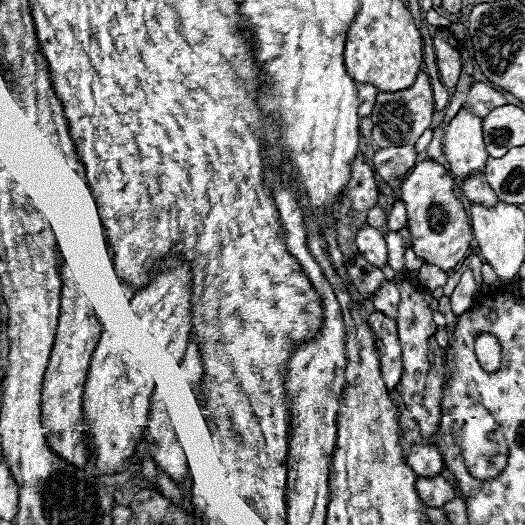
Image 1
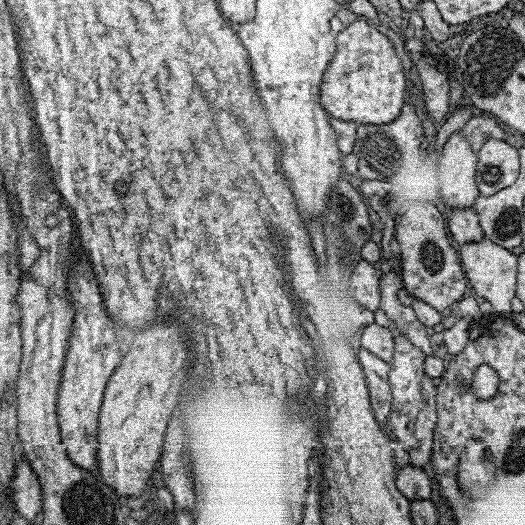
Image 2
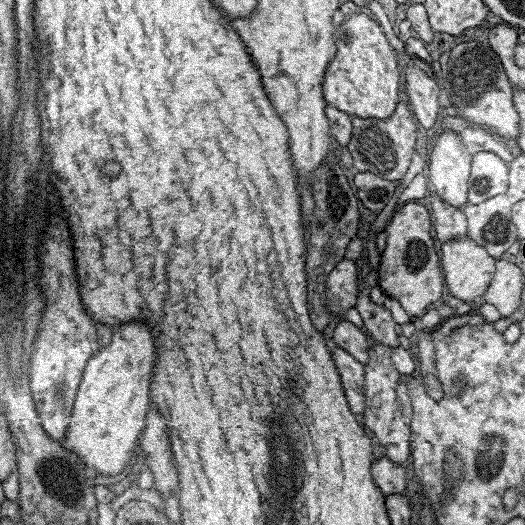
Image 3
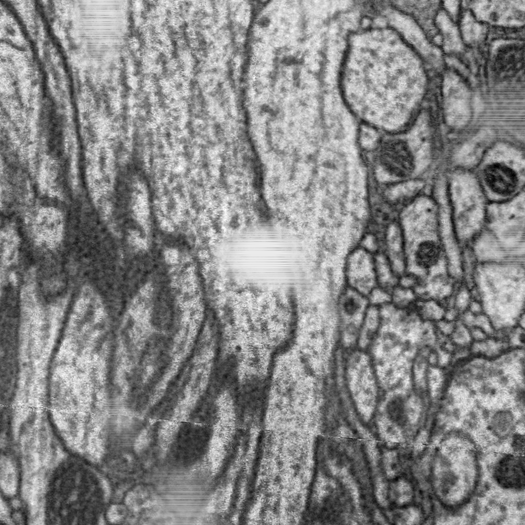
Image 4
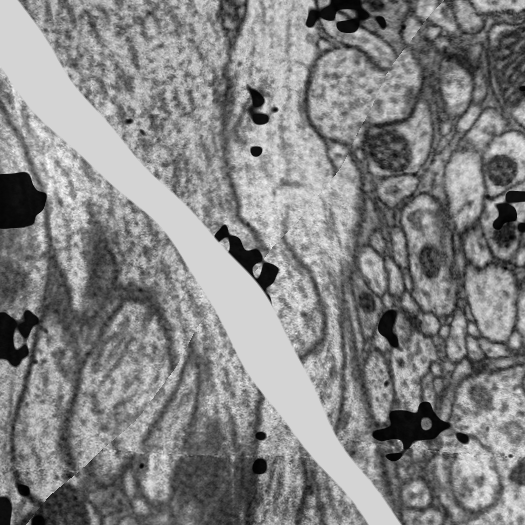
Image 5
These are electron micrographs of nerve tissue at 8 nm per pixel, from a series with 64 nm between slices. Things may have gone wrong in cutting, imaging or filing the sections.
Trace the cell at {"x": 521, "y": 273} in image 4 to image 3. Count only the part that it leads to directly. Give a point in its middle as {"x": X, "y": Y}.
{"x": 468, "y": 270}

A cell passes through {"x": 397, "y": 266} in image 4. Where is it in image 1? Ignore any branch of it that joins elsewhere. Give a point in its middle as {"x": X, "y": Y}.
{"x": 397, "y": 222}

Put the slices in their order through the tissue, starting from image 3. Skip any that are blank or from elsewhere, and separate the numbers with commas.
3, 2, 1, 5, 4

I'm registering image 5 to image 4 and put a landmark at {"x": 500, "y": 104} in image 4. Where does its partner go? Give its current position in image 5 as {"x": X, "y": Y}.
{"x": 503, "y": 92}

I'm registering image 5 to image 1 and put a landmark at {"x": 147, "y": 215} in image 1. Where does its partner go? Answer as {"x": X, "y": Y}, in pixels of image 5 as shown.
{"x": 99, "y": 266}

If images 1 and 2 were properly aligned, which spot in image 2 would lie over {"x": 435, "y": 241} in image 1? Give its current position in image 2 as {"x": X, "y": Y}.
{"x": 429, "y": 280}

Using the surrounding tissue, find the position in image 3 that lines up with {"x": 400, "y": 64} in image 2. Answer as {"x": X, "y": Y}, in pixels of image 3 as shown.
{"x": 395, "y": 66}

